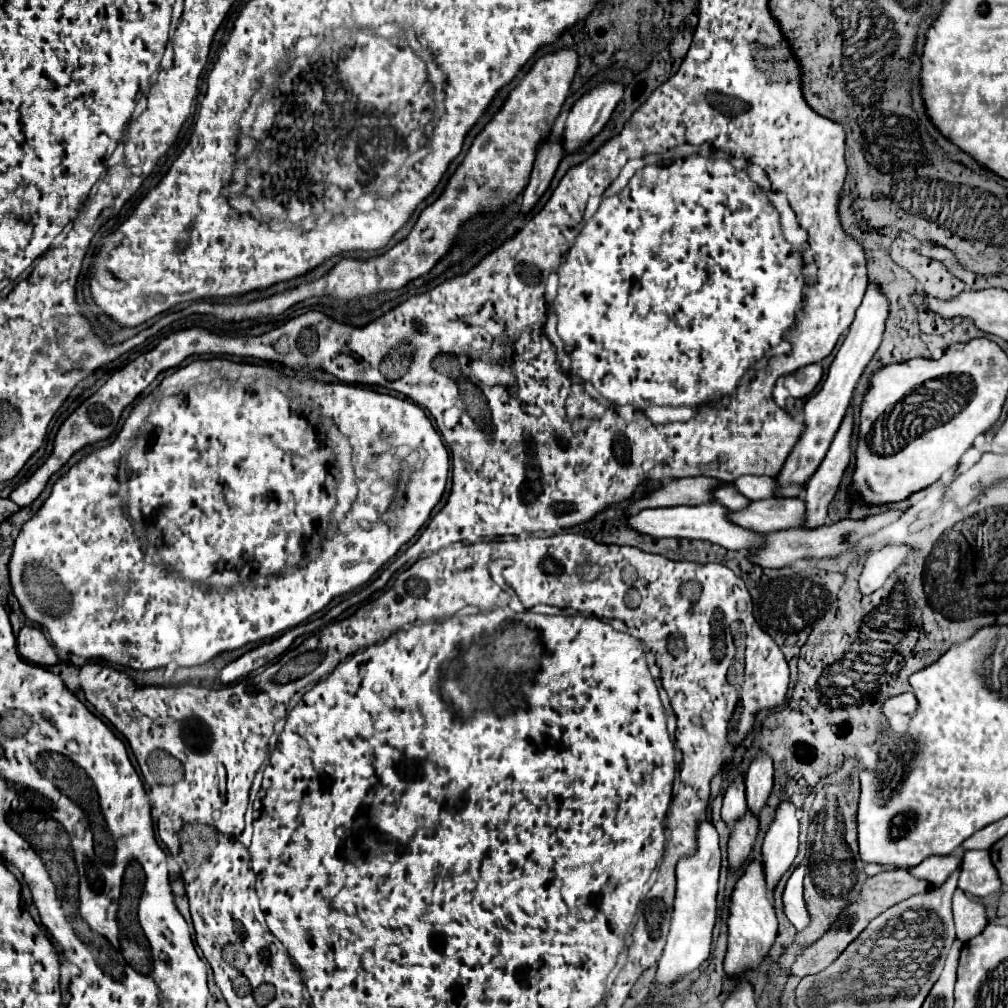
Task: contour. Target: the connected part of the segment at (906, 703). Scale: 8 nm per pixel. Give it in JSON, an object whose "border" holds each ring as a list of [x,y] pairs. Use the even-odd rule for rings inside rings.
{"border":[[[905,692],[905,694],[899,694],[899,696],[893,696],[893,698],[887,698],[883,704],[881,704],[881,710],[885,714],[895,714],[895,712],[901,712],[901,714],[913,714],[915,712],[915,700],[911,696],[911,692]]]}

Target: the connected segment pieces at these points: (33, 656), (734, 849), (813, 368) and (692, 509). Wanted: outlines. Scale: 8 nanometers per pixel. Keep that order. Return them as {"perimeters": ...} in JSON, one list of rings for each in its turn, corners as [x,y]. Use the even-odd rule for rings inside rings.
{"perimeters":[[[[37,626],[21,628],[17,636],[17,648],[20,656],[37,666],[53,666],[61,662],[55,648]]],[[[745,812],[733,826],[731,838],[729,838],[729,864],[733,870],[737,870],[743,860],[751,854],[753,842],[757,836],[757,818],[753,812]]],[[[809,364],[809,366],[799,368],[793,374],[785,376],[785,388],[789,390],[791,398],[805,398],[815,390],[821,376],[823,376],[821,364]]],[[[699,504],[699,506],[671,506],[671,508],[645,508],[639,514],[625,518],[627,528],[653,536],[653,538],[689,538],[689,540],[707,540],[711,544],[719,544],[727,550],[747,550],[761,534],[751,534],[745,528],[735,528],[723,520],[725,508],[719,504]]]]}

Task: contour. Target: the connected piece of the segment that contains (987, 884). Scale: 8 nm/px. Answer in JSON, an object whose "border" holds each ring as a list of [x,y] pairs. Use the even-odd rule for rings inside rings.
{"border":[[[969,850],[963,856],[957,888],[973,896],[989,896],[1001,888],[1001,880],[985,850]]]}

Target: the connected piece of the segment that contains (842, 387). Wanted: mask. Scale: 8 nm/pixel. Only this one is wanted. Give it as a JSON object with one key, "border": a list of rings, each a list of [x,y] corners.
{"border":[[[869,284],[865,298],[855,314],[855,320],[849,328],[849,334],[845,338],[845,342],[841,344],[839,352],[835,354],[835,360],[827,372],[827,380],[823,382],[821,390],[809,398],[809,402],[803,406],[803,432],[795,444],[795,448],[791,450],[789,458],[785,460],[781,472],[777,474],[777,492],[775,498],[797,498],[801,496],[801,492],[805,490],[807,480],[815,474],[815,470],[819,468],[823,456],[827,454],[827,448],[833,440],[833,436],[837,434],[843,416],[851,404],[851,396],[855,390],[855,384],[859,380],[859,376],[863,374],[865,366],[869,364],[871,356],[877,352],[879,344],[881,344],[881,336],[883,336],[883,328],[885,328],[885,318],[887,318],[887,298],[883,296],[883,292],[875,286]]]}

